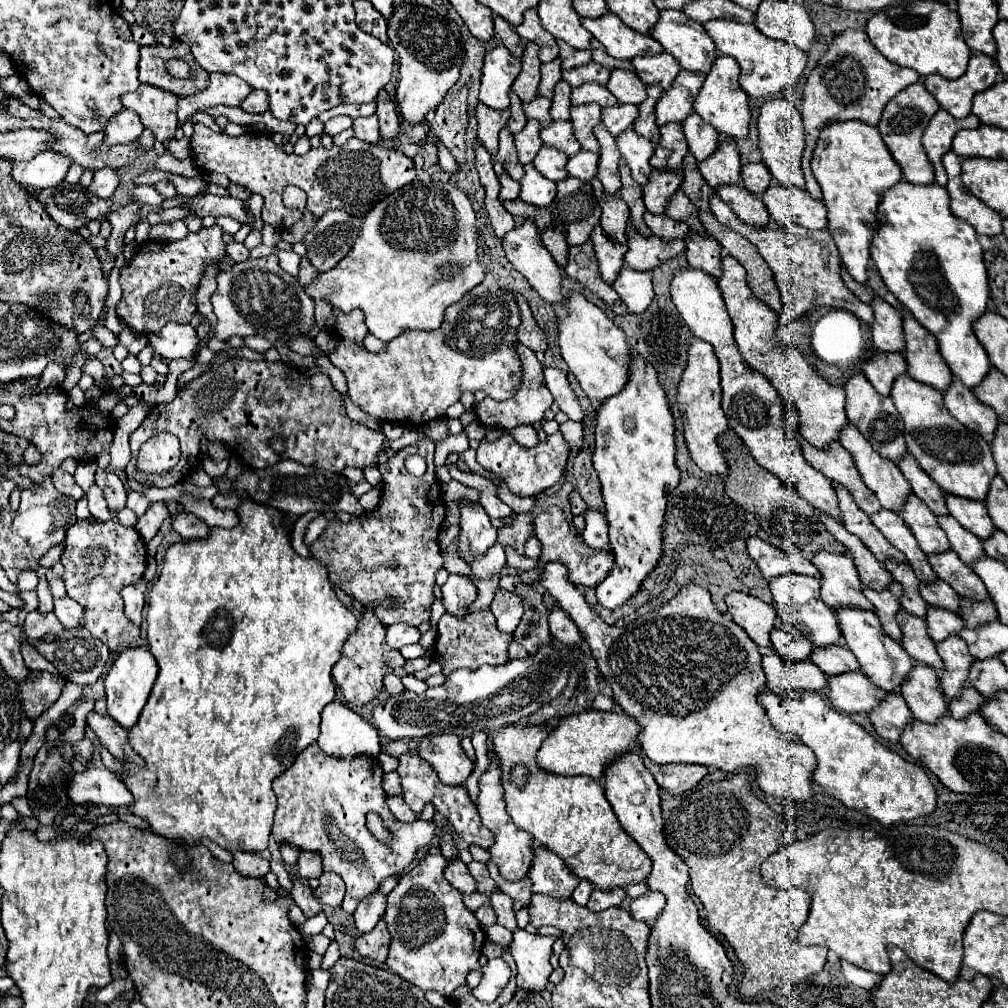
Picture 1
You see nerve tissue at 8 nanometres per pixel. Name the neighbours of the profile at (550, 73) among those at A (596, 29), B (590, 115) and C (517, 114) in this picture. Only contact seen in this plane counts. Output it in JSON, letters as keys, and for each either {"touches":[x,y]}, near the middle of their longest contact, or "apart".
{"A":"apart","B":"apart","C":"apart"}

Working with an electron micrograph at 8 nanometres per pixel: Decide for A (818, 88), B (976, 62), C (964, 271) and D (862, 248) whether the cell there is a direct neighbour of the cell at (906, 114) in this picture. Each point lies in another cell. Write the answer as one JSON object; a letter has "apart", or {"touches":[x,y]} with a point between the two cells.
{"A":{"touches":[895,96]},"B":{"touches":[930,93]},"C":{"touches":[917,184]},"D":{"touches":[890,152]}}

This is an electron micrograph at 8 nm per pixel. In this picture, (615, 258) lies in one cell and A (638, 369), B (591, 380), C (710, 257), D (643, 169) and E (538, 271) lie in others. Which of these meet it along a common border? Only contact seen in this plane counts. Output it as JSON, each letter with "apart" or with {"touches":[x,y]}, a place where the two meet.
{"A":"apart","B":"apart","C":"apart","D":"apart","E":"apart"}

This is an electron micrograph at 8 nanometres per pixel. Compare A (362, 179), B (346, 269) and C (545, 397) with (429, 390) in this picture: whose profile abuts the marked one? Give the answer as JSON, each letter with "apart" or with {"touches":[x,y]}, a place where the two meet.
{"A":"apart","B":{"touches":[417,329]},"C":{"touches":[519,380]}}

